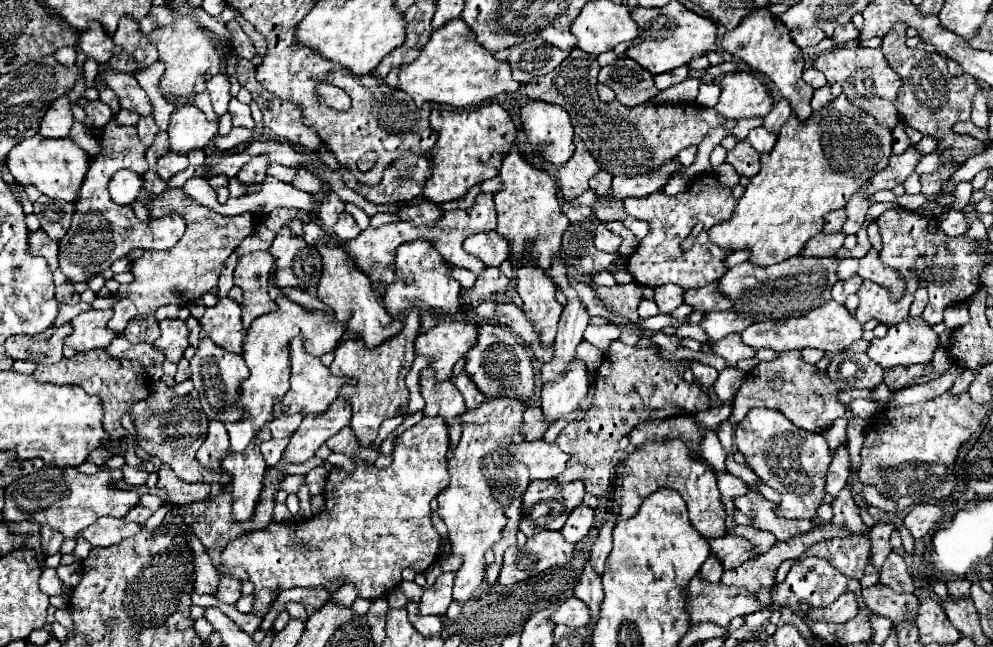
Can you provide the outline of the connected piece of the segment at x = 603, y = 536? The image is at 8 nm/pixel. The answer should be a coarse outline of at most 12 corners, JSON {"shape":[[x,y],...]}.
{"shape":[[616,520],[602,524],[590,552],[590,564],[598,574],[612,550],[612,528]]}

